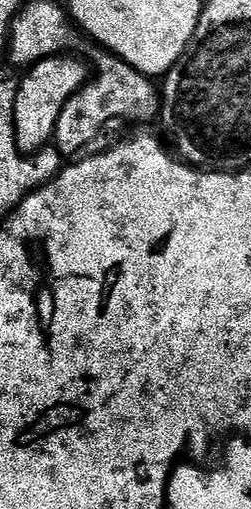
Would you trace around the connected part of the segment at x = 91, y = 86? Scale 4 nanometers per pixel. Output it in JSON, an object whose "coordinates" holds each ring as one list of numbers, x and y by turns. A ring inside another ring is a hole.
{"coordinates":[[99,53,93,61,94,74,90,76,90,80,83,90,72,96,71,100,64,107,64,111,57,121,54,136,54,146,60,155,64,157,79,157,84,154,115,122,120,119,123,123,147,123,151,118,158,116,161,111,161,91,158,86,154,87,152,80,148,76,143,75,137,69,133,69,123,59,118,59,116,55,110,53]]}

